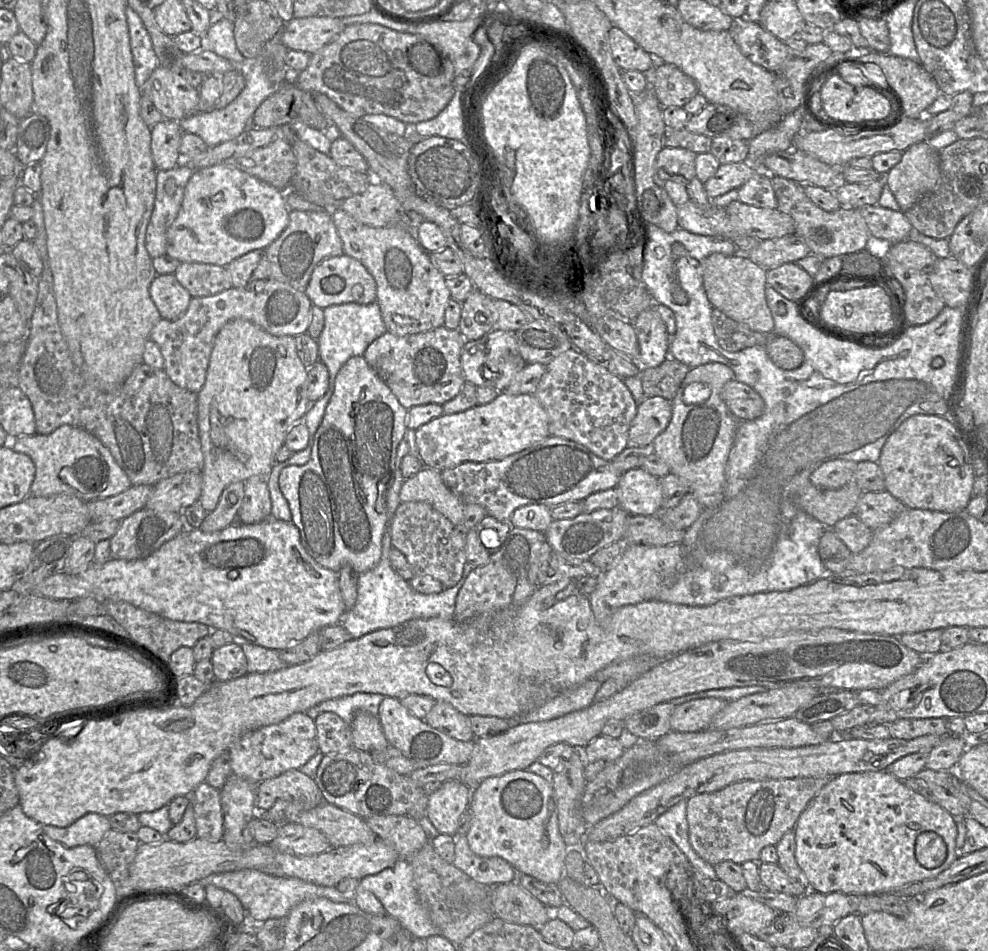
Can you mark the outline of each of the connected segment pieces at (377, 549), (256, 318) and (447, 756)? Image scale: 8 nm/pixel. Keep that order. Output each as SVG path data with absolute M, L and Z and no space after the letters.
M363 356L351 357L340 368L334 382L334 391L326 406L323 419L314 435L312 452L309 461L302 466L285 467L279 476L280 490L288 502L291 522L300 533L301 544L306 552L322 567L338 573L345 565L350 565L358 574L370 571L380 561L382 555L382 538L387 521L387 497L395 475L395 458L398 445L407 432L406 419L408 410L397 400L389 387L371 368Z
M274 279L260 280L243 288L231 287L213 296L192 297L185 313L176 320L160 319L151 329L149 339L157 344L164 360L163 371L178 387L198 393L203 387L213 343L217 333L232 320L251 322L273 336L293 336L307 332L312 303L305 292Z
M386 697L379 706L378 718L390 746L398 749L415 769L436 764L465 765L471 758L474 740L459 741L412 715L397 698Z

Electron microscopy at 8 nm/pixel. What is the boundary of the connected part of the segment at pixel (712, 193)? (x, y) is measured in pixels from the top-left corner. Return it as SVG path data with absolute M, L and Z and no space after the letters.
M748 161L721 164L717 172L704 183L706 193L709 199L711 200L733 189L739 189L745 182L747 182L757 172L766 172L766 171L756 170Z

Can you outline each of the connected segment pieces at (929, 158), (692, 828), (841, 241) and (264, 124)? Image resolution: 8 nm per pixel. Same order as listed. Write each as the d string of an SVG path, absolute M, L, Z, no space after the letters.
M923 141L903 152L901 161L884 176L902 212L907 212L941 177L939 151Z
M831 778L743 780L715 792L691 796L687 799L690 843L696 853L713 866L723 861L740 865L746 861L759 862L761 850L769 845L776 846L785 833L795 828L801 813Z
M771 176L772 187L776 196L777 209L790 215L795 223L795 235L802 237L811 253L822 259L844 256L869 246L876 246L877 239L871 236L865 220L858 209L843 208L828 212L816 206L805 194L801 183L781 176Z
M284 87L265 99L253 114L251 125L256 128L270 128L274 126L289 125L293 120L299 120L291 109L291 91Z

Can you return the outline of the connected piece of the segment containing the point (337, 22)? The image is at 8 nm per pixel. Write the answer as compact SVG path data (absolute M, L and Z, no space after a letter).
M292 18L282 29L281 42L288 50L312 55L333 41L345 27L341 18Z

